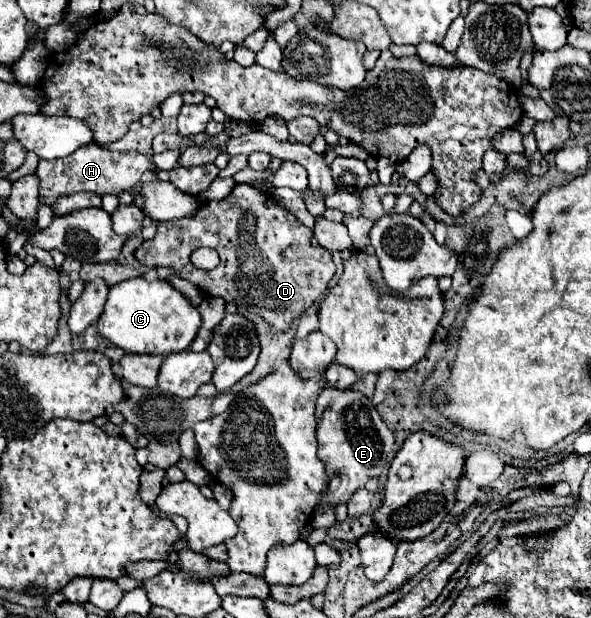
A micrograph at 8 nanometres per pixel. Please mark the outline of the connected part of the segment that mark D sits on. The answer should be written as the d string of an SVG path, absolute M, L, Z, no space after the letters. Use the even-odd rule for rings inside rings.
M236 184L224 200L204 202L192 216L158 222L156 236L152 240L142 242L142 246L136 250L136 260L150 268L154 266L172 268L178 278L184 278L194 286L198 286L202 294L218 296L224 302L234 302L240 314L258 316L278 332L286 332L292 326L292 322L302 316L306 308L310 308L314 302L322 298L328 280L336 272L330 252L324 248L312 248L310 238L312 230L306 228L292 212L280 206L270 192L262 192L248 184ZM200 246L210 246L220 256L220 264L210 272L196 270L190 264L192 250Z

